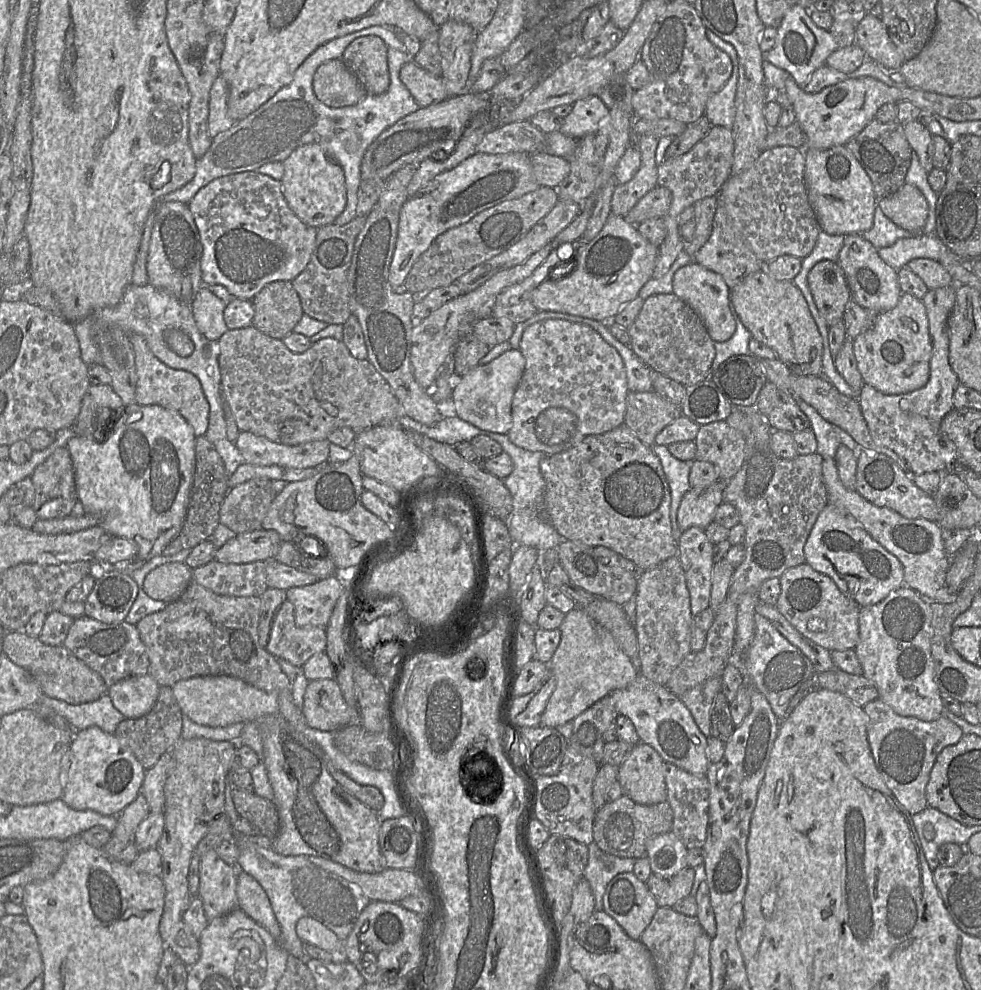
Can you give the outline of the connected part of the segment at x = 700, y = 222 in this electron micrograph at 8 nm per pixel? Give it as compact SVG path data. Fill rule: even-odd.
M711 196L698 200L693 207L695 210L696 230L693 239L685 245L685 250L691 256L692 261L712 234L717 197Z

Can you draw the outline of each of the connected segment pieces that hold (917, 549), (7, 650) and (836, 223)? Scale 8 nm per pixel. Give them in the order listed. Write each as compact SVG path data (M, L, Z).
M834 458L823 459L822 472L827 502L847 513L899 560L903 567L902 586L911 588L927 600L933 600L936 592L945 586L946 574L951 564L951 557L945 552L939 524L926 519L905 518L891 509L871 504L855 490L846 489L840 481Z
M23 630L8 631L3 637L2 652L14 664L27 670L39 684L42 694L62 700L69 704L82 704L99 699L108 692L103 678L94 670L90 669L85 663L75 657L69 650L62 646L48 646L40 641L38 637L30 637Z
M845 145L829 149L800 148L804 150L805 184L810 204L822 230L831 235L861 234L869 230L874 221L875 208L878 205L872 182L854 155Z

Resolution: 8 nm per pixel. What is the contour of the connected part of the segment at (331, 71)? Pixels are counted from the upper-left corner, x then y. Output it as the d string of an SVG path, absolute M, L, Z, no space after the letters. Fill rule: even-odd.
M332 59L318 67L313 78L313 90L318 100L330 108L356 105L366 95L342 59Z

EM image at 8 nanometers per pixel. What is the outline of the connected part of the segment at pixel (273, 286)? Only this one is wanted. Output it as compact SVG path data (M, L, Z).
M292 281L267 284L253 299L254 317L251 325L260 332L282 340L300 321L303 310Z

